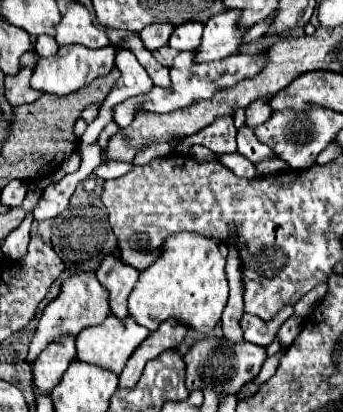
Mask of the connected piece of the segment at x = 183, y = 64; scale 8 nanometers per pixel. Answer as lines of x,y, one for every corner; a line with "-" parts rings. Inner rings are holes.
258,50
254,54
234,54
228,56
224,60
218,62
204,62
204,64
196,64
194,62
194,52
178,52
178,56
172,62
170,68
170,76
172,76
172,92
166,88
158,88
154,86
148,94
144,96
134,96
128,98
124,102
120,102
114,108
114,122
118,122
120,128
126,128
132,122
132,116
138,108
148,110
148,112
172,112
172,110
180,110
186,108
188,104
194,104
196,100
210,100
210,96
214,96
216,92
230,88
232,84
238,84
244,78
252,78
260,74
260,68
264,68
264,64
268,62
268,56
264,50

